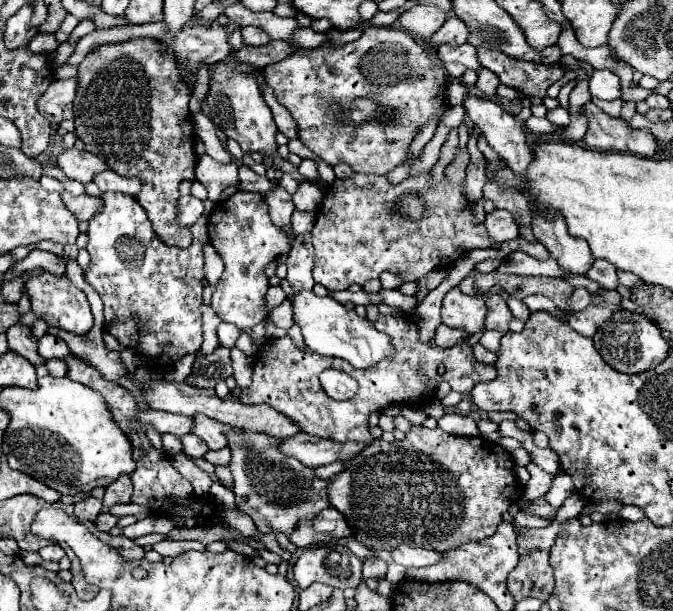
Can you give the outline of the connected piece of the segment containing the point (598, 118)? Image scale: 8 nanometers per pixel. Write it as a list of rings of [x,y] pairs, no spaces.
[[[586,102],[582,112],[588,120],[584,146],[600,152],[630,152],[652,158],[656,152],[656,138],[646,130],[632,130],[624,120],[604,114],[594,102]]]

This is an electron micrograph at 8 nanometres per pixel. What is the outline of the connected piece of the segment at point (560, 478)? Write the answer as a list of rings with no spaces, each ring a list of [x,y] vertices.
[[[558,472],[554,476],[554,480],[552,480],[552,486],[550,486],[546,498],[548,498],[548,502],[552,506],[558,508],[572,492],[575,492],[575,488],[572,486],[572,478],[568,474],[564,474],[564,472]]]

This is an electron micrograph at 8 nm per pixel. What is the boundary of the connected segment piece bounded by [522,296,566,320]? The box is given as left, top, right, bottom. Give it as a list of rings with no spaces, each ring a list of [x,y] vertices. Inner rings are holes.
[[[526,296],[522,302],[530,308],[530,312],[536,312],[536,310],[548,310],[550,314],[558,316],[560,320],[566,320],[566,316],[560,314],[560,312],[556,310],[556,306],[552,304],[552,300],[548,300],[548,298],[544,298],[544,296]]]

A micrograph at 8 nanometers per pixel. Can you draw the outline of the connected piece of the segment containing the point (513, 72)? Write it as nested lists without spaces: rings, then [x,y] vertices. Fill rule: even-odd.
[[[484,46],[478,48],[478,62],[480,66],[492,70],[502,84],[524,90],[524,94],[528,96],[540,96],[540,98],[546,96],[548,86],[552,86],[556,80],[564,76],[562,66],[546,66],[546,64],[516,60],[500,50]]]

